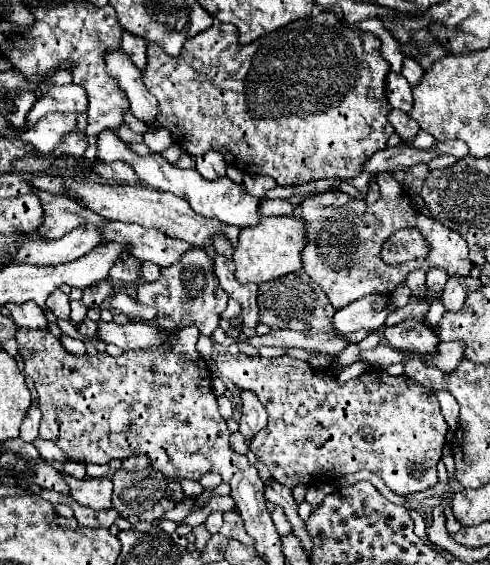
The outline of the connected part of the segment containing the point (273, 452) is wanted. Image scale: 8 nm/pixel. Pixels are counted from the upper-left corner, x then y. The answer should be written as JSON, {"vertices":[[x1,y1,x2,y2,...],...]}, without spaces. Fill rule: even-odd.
{"vertices":[[218,355,216,369,222,377,230,379,242,389,250,389,258,395,268,411,268,425,250,439,250,449,256,457,270,469,272,477,288,489,300,483,310,485,338,479,360,469,378,475,390,491,396,495,412,495,426,491,438,483,436,463,442,457,444,437,448,425,440,413,440,403,436,393,416,383,408,375,392,377,384,369,372,369,346,383,338,383,334,369,316,369,308,361,298,361,292,357,252,357,252,355]]}

